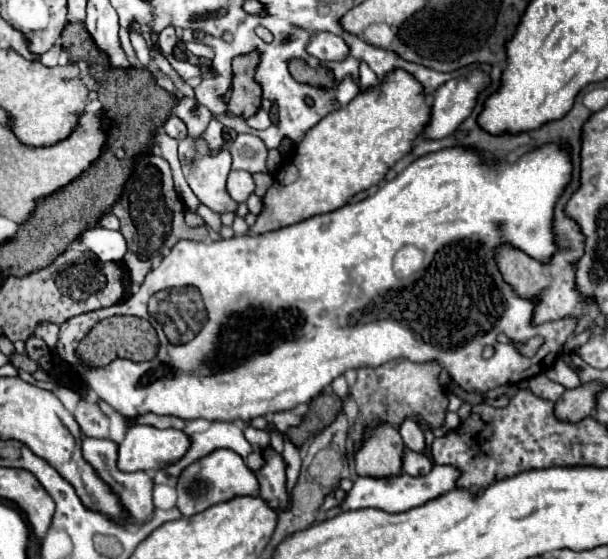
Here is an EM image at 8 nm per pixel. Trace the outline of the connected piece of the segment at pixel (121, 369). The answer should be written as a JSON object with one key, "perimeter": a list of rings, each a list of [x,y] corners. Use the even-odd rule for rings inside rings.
{"perimeter":[[[545,144],[525,152],[511,166],[489,166],[479,160],[481,158],[473,150],[439,150],[411,162],[391,182],[385,182],[375,196],[355,204],[345,204],[329,214],[313,216],[259,236],[245,234],[217,242],[181,240],[171,248],[161,264],[145,276],[137,294],[131,294],[127,300],[111,308],[79,314],[63,322],[57,344],[51,350],[51,360],[59,362],[59,358],[55,358],[59,342],[79,342],[79,338],[105,316],[131,314],[147,318],[159,334],[157,356],[149,362],[113,360],[103,368],[83,370],[85,384],[97,392],[99,400],[125,418],[159,414],[183,420],[205,418],[229,422],[237,418],[249,422],[257,416],[307,404],[345,370],[363,366],[375,368],[399,356],[411,362],[439,362],[451,380],[465,392],[479,394],[541,374],[559,358],[563,342],[567,342],[573,334],[575,320],[565,318],[531,326],[533,304],[515,296],[515,292],[503,282],[493,250],[501,242],[509,242],[541,262],[551,258],[555,252],[551,230],[553,208],[571,180],[569,150],[567,146],[559,148],[555,144]],[[407,244],[425,252],[425,270],[413,274],[411,278],[397,278],[393,272],[393,256]],[[177,286],[199,288],[207,308],[207,322],[203,330],[187,344],[171,344],[165,338],[161,324],[147,312],[147,302],[155,292]],[[499,334],[505,334],[515,342],[541,336],[545,342],[533,358],[525,358],[513,348],[513,344],[497,342]],[[483,346],[495,348],[493,358],[485,360],[481,356]]]}

